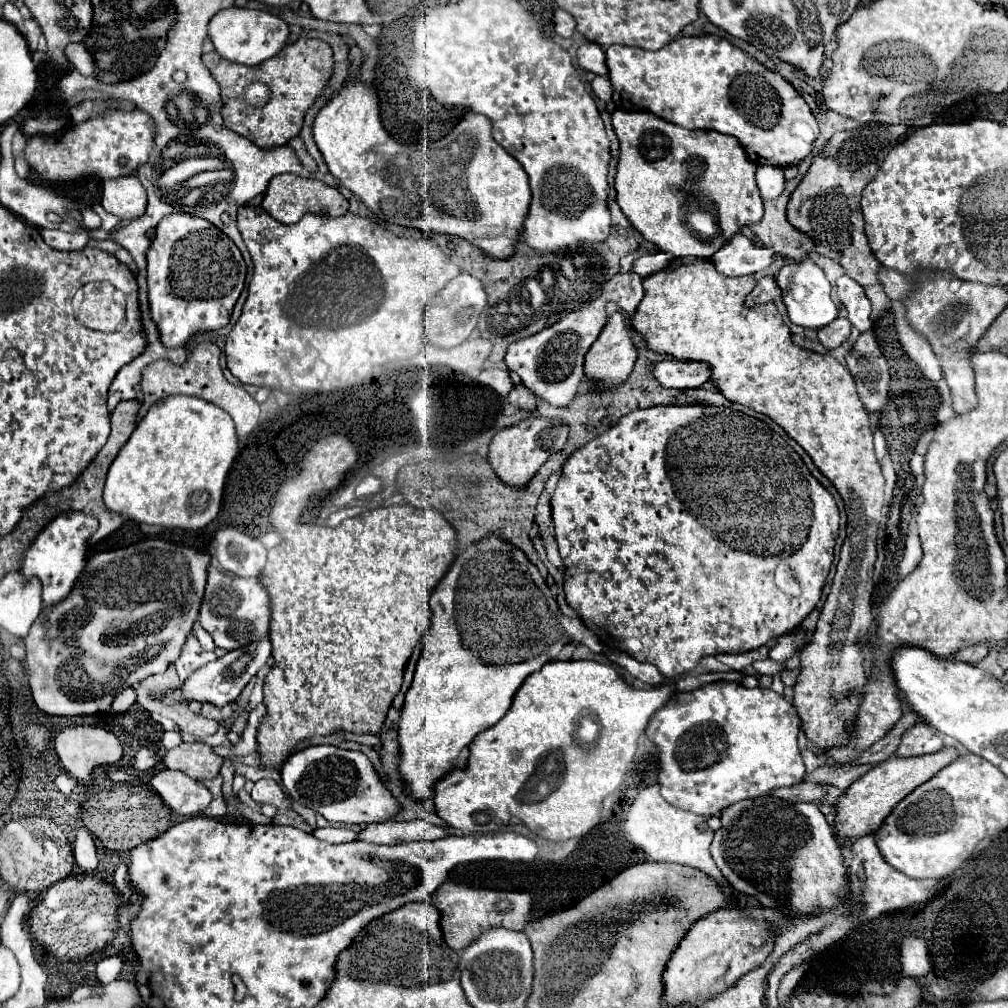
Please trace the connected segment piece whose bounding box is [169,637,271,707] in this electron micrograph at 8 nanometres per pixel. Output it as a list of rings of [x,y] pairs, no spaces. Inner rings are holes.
[[[267,637],[245,645],[241,649],[233,649],[229,653],[225,653],[221,659],[205,665],[203,669],[199,669],[197,673],[193,673],[185,685],[181,687],[181,691],[171,691],[169,701],[179,701],[179,699],[195,699],[195,701],[209,701],[215,703],[219,707],[223,707],[225,703],[231,703],[239,697],[239,693],[243,691],[243,687],[249,683],[249,679],[267,663],[267,659],[271,657],[271,641]]]

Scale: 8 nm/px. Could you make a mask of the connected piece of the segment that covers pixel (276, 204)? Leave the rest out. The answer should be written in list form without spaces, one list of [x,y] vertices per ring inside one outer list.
[[[277,175],[269,181],[269,187],[265,191],[265,199],[263,199],[263,209],[273,215],[277,221],[281,223],[297,223],[303,213],[311,211],[311,213],[323,213],[323,215],[343,215],[349,209],[349,201],[339,193],[337,187],[331,187],[323,181],[317,179],[305,179],[299,175]]]

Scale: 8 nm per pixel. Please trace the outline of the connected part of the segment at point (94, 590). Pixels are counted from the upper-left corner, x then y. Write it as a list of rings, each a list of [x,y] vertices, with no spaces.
[[[143,539],[131,547],[125,549],[115,549],[115,551],[105,551],[91,555],[83,573],[77,577],[71,593],[55,603],[51,609],[45,609],[45,613],[33,623],[29,635],[25,637],[27,645],[27,659],[25,659],[25,669],[29,673],[29,685],[33,693],[33,701],[41,711],[47,715],[95,715],[95,713],[105,713],[111,709],[111,701],[115,699],[117,693],[121,693],[127,687],[137,687],[139,681],[143,681],[149,675],[163,673],[167,665],[171,665],[177,659],[177,653],[181,651],[181,645],[185,643],[185,637],[191,633],[193,621],[197,621],[199,615],[199,605],[203,599],[203,589],[205,589],[205,577],[207,577],[207,565],[209,565],[209,555],[199,553],[191,547],[179,547],[173,543],[167,543],[163,539]]]

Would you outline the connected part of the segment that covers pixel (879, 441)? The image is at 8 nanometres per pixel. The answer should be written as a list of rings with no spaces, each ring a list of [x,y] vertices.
[[[877,424],[873,431],[875,453],[879,461],[882,463],[884,456],[887,454],[888,449],[880,426]]]

